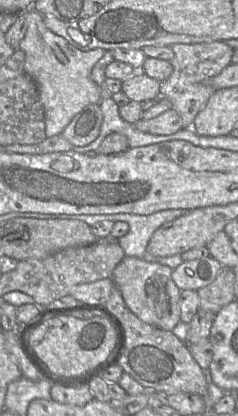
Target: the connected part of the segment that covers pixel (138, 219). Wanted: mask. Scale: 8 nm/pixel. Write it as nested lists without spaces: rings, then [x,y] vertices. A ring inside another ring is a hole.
[[[167,209],[149,215],[137,215],[131,213],[108,214],[108,221],[126,222],[130,229],[128,233],[118,239],[119,245],[123,248],[125,256],[144,256],[147,245],[153,233],[163,224],[187,214],[191,210]]]

